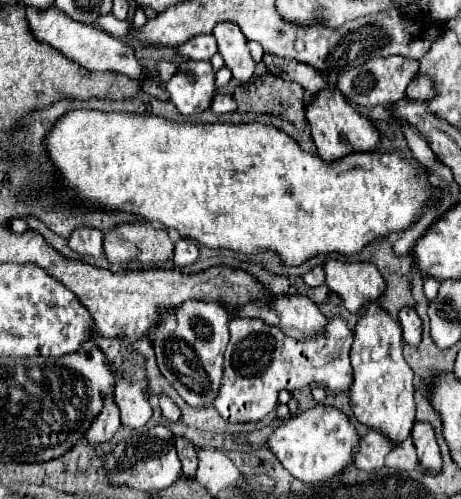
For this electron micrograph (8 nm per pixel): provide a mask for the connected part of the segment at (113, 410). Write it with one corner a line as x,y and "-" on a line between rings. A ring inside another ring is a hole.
105,394
103,396
103,408
99,412
99,416
93,420
87,438
91,444
99,444
103,440
111,440
113,434
117,432
117,428
121,426
119,420
119,406
113,400
113,394

